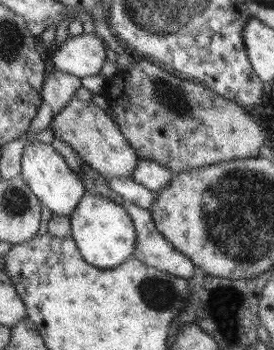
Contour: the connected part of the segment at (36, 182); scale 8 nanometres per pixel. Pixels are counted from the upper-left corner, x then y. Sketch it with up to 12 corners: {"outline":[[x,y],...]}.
{"outline":[[29,143],[20,177],[68,218],[87,194],[82,175],[50,144]]}

